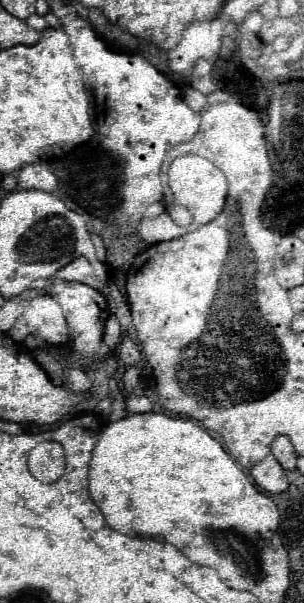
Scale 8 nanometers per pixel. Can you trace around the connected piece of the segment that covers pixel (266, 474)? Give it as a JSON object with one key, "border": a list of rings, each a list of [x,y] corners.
{"border":[[[268,456],[264,460],[260,460],[258,464],[254,464],[250,468],[250,476],[252,480],[266,492],[270,494],[280,494],[286,490],[288,486],[288,478],[286,478],[286,472],[280,468],[280,464]]]}

